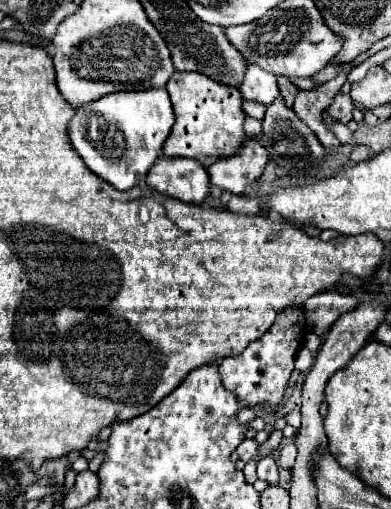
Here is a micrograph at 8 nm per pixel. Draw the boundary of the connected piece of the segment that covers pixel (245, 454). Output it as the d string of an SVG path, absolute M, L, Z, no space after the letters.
M245 438L245 440L237 446L237 454L239 454L239 458L241 458L243 462L251 460L251 458L257 454L257 444L255 444L255 440Z

